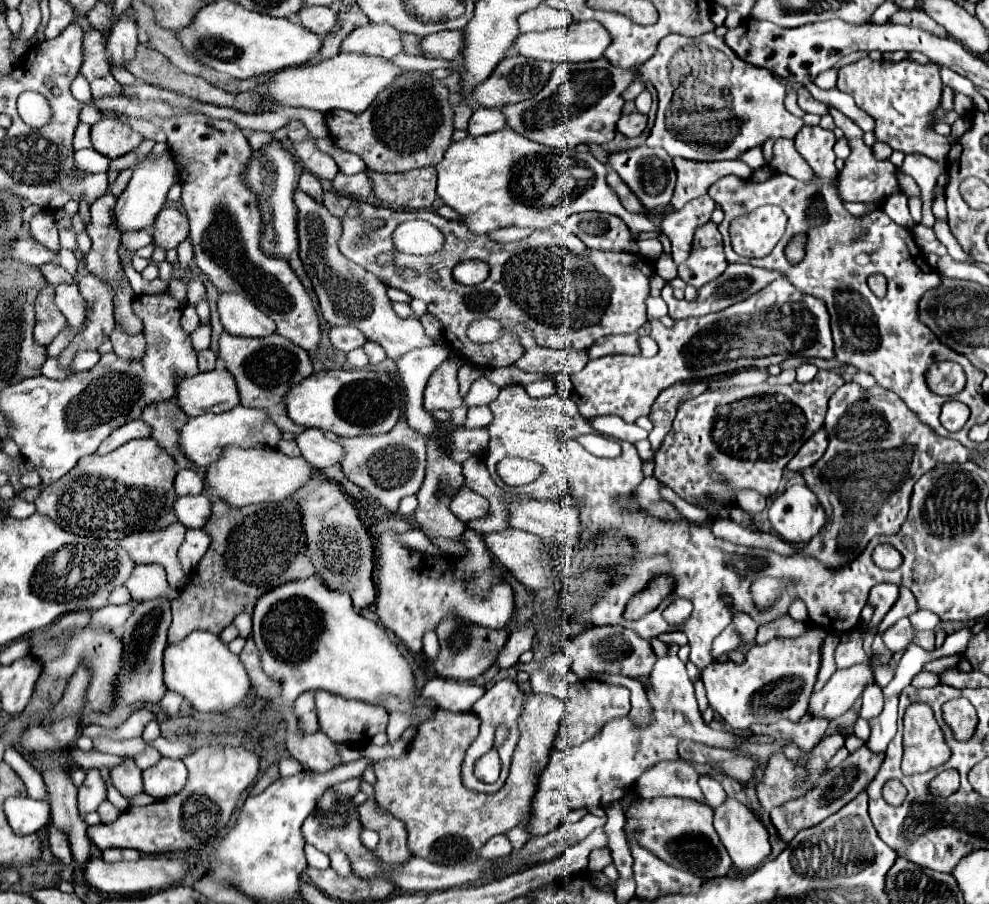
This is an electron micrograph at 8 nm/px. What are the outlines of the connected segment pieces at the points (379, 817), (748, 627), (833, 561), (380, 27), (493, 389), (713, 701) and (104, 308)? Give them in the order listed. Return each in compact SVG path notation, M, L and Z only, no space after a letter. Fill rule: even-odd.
M368 800L358 806L362 826L370 826L380 834L380 842L376 846L376 854L382 862L400 864L408 860L412 854L406 848L406 826L394 814L380 812L378 804Z
M738 614L734 618L734 624L736 624L736 630L738 630L740 638L742 638L742 651L745 652L748 646L754 642L758 626L756 626L756 622L748 614Z
M856 382L842 384L830 398L824 430L830 442L824 458L816 466L800 472L828 514L828 522L820 534L804 546L792 546L776 535L745 529L723 518L713 521L714 535L734 544L765 548L784 556L804 554L824 562L824 566L840 568L852 562L852 558L858 558L874 536L898 534L908 516L912 486L922 474L940 462L968 460L968 450L960 442L928 430L894 392L882 386L864 390Z
M366 24L356 28L344 42L342 52L374 54L380 58L392 58L402 50L400 32L388 24Z
M480 376L472 382L468 396L464 398L466 406L482 406L482 404L490 404L492 400L496 400L500 388L496 384L492 384L486 376Z
M815 628L811 632L808 638L780 638L762 646L756 644L746 652L742 664L720 660L706 668L702 682L708 702L730 728L748 730L752 724L772 724L782 718L798 722L806 714L822 662L820 648L828 635L825 629Z
M84 272L78 280L80 294L84 296L88 308L86 308L86 328L76 332L68 346L60 352L58 364L66 370L68 376L74 374L72 360L82 350L98 350L98 346L110 338L114 330L114 318L112 318L112 288L102 282L100 278L92 276L90 272Z

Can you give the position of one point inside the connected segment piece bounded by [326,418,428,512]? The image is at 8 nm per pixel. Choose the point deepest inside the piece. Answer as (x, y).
(390, 466)

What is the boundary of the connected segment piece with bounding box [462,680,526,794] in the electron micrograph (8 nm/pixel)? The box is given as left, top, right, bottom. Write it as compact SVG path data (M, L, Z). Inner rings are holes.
M502 680L502 682L496 682L496 686L488 688L486 694L472 706L472 712L482 720L480 724L480 734L478 738L470 744L470 748L466 750L466 756L464 756L464 762L462 762L462 782L468 790L472 792L482 792L482 794L494 794L498 792L506 778L508 778L508 772L510 772L510 760L512 760L512 754L514 754L514 748L516 748L516 742L518 742L518 736L520 736L520 730L518 730L518 718L522 714L522 708L524 708L524 702L526 702L526 694L518 688L518 684L514 680ZM498 724L506 724L510 728L510 736L508 740L498 748L498 754L500 754L500 762L502 762L502 770L500 770L500 778L494 782L494 784L484 784L480 782L476 776L474 776L474 762L484 756L486 752L490 752L492 744L494 744L494 730Z

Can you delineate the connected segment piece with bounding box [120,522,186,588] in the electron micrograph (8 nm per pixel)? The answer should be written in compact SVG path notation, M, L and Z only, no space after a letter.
M180 522L164 530L148 530L142 534L128 534L120 540L120 546L128 550L134 564L160 564L168 574L168 584L178 588L184 572L178 562L178 548L184 542L186 528Z

